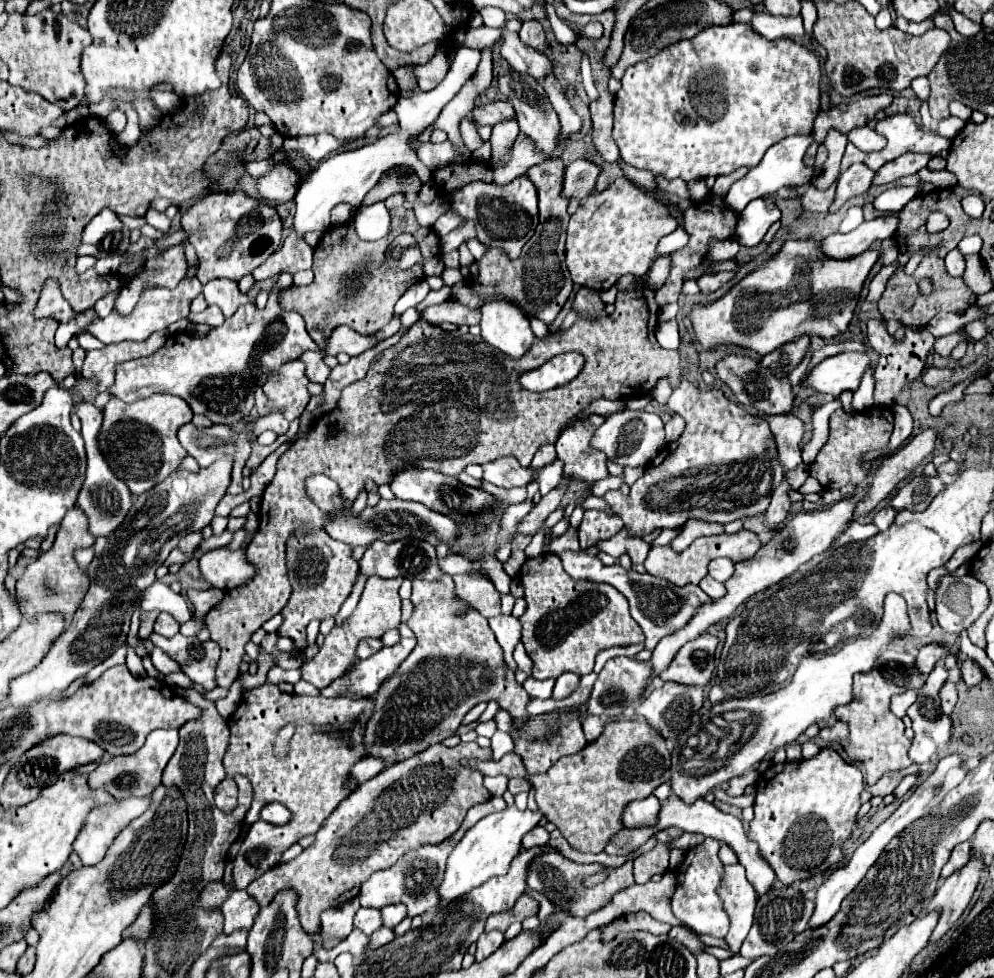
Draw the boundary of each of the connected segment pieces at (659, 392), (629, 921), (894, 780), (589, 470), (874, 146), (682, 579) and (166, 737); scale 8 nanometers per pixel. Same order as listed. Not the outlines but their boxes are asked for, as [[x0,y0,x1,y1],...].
[[654,378,672,404],[604,912,672,940],[865,763,920,798],[556,414,610,484],[848,128,884,150],[644,530,762,586],[88,730,178,800]]

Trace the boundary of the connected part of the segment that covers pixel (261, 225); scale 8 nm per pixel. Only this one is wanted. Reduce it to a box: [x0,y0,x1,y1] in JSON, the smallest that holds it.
[182,192,282,284]

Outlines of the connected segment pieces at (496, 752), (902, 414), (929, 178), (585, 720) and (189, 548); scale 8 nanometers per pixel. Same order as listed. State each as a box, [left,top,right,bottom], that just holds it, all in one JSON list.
[[491,730,514,760],[888,404,912,454],[920,168,956,188],[576,712,604,742],[178,532,202,556]]

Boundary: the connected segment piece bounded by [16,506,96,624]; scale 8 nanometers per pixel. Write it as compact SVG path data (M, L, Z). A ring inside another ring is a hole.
M74 506L62 520L58 532L56 532L56 540L52 544L52 548L44 554L40 554L22 574L22 578L16 582L16 594L18 600L22 602L22 608L28 616L34 616L36 612L62 612L66 618L66 624L70 622L72 614L76 612L76 608L80 606L84 594L88 592L88 578L84 576L84 572L78 568L76 560L74 560L74 552L80 548L90 548L94 544L96 538L92 538L92 534L88 534L88 518L84 518L84 512Z

